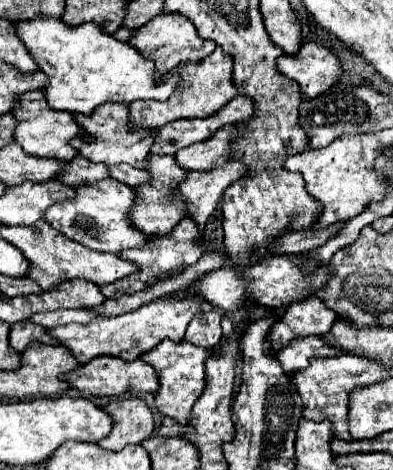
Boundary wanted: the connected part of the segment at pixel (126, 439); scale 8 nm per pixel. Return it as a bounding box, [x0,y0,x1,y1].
[98,399,154,451]

